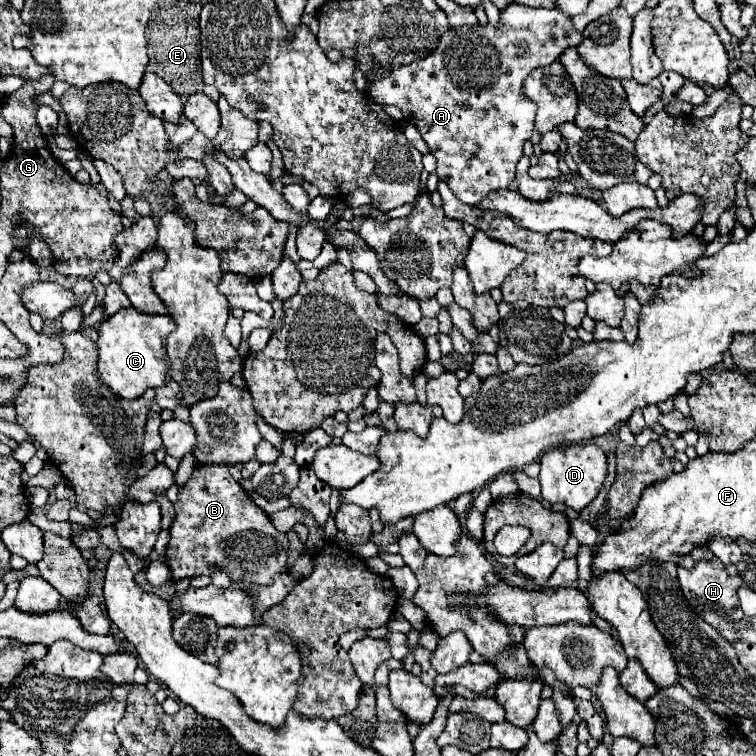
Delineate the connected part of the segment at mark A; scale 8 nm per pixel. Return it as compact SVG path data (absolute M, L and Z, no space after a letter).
M511 4L511 6L507 6L507 8L501 12L501 26L499 26L499 28L493 28L493 26L487 24L487 26L461 26L459 30L449 30L449 32L441 38L441 42L439 42L439 46L437 46L437 50L435 50L433 54L429 54L427 58L417 60L417 62L413 62L413 64L399 66L399 68L391 68L389 74L383 74L383 76L377 78L373 84L369 84L369 96L371 96L377 104L381 104L381 106L389 106L389 104L391 104L391 106L395 106L395 108L399 108L399 110L403 112L405 120L407 120L409 124L413 124L413 126L421 132L421 136L423 136L423 140L427 142L431 154L437 158L437 176L439 176L439 180L447 182L447 186L453 190L453 194L455 194L461 202L475 206L475 204L479 204L491 190L501 190L501 188L507 188L507 186L511 184L511 180L515 178L515 166L517 166L519 158L523 156L523 152L521 152L521 150L523 150L523 144L525 144L525 140L529 140L531 134L533 134L533 120L535 120L535 110L537 110L537 106L535 106L535 102L531 102L531 100L523 94L523 82L525 82L525 78L529 76L531 70L543 68L543 66L551 64L551 62L555 62L555 60L559 58L559 54L561 54L567 46L579 46L581 40L583 40L583 34L581 34L579 30L575 30L571 18L569 18L563 10L557 10L557 8L545 10L545 8L531 8L531 6L523 6L523 4Z

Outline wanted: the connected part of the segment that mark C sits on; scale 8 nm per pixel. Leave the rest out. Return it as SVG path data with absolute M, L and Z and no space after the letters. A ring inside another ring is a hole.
M123 308L109 316L97 328L97 376L117 396L135 400L145 394L147 388L161 388L171 380L171 364L167 358L165 342L175 330L171 316L145 316L133 308Z

